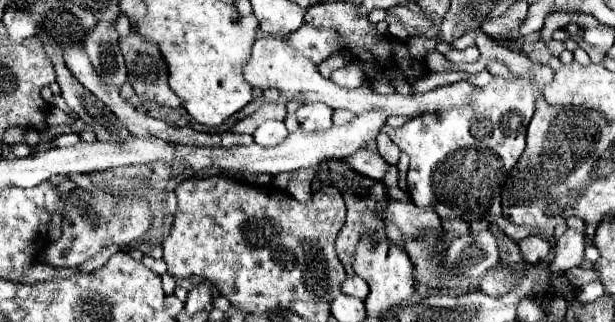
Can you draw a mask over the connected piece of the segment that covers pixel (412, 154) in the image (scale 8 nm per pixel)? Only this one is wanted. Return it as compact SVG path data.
M525 75L493 77L489 85L477 89L477 95L473 95L473 99L465 103L465 107L455 107L437 113L423 113L407 121L399 129L383 127L389 139L411 159L407 185L413 203L417 203L419 207L433 207L439 217L461 217L467 223L475 219L499 215L501 191L509 171L513 169L513 165L517 163L517 159L525 149L525 133L535 113L535 101L537 101L537 89L529 77Z

